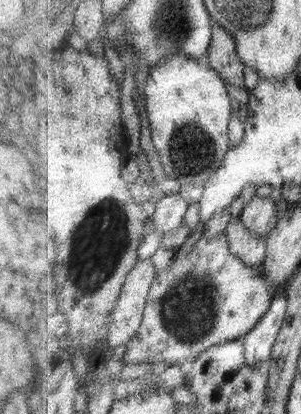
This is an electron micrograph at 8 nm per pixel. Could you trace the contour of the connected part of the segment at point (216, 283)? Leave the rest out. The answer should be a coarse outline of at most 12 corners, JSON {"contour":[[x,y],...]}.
{"contour":[[226,231],[158,272],[124,364],[192,363],[271,309]]}

